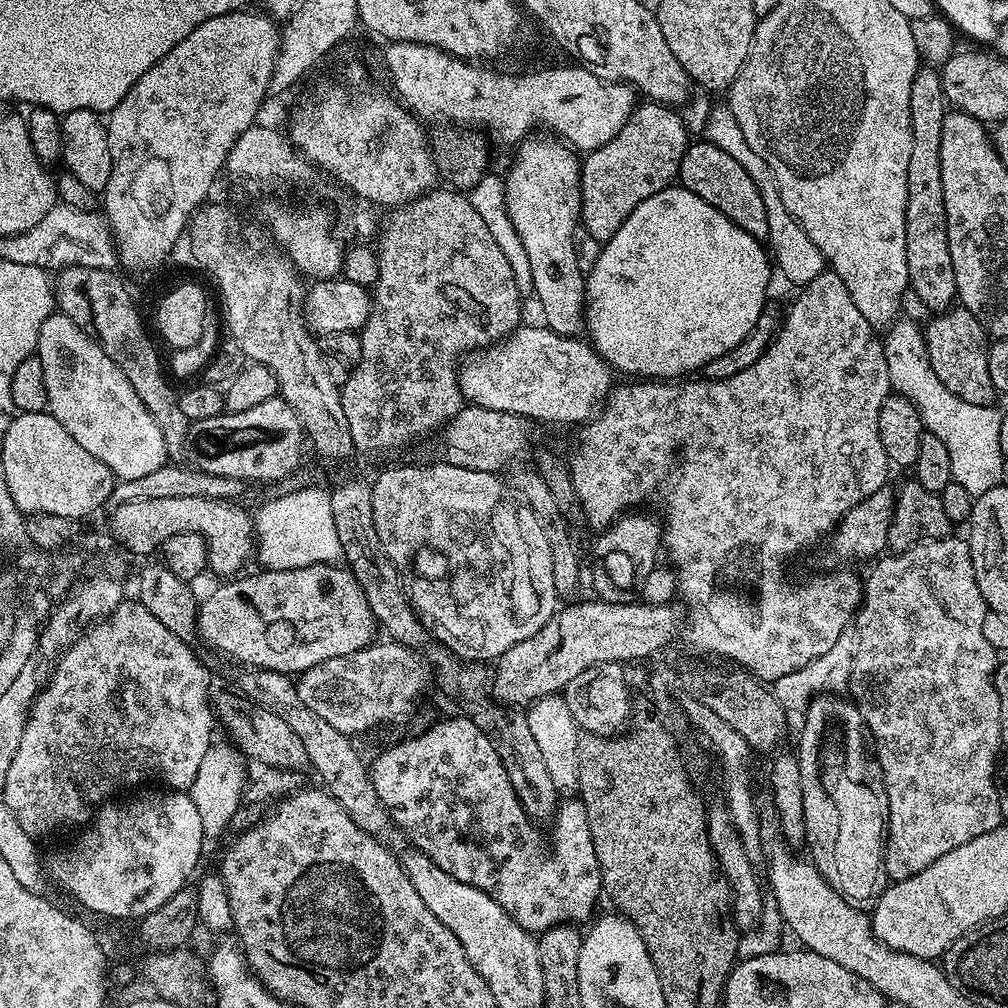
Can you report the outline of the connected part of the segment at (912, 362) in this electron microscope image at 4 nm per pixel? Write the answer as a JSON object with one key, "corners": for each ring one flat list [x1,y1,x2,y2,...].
{"corners":[[897,319,896,323,891,325,882,336,886,354,886,370,890,374,892,383,891,391,905,396,918,410,925,429,933,432,946,445,946,450,950,453,952,479,958,482,958,486,963,486,973,498,986,494,986,490,994,490,1006,480,1004,477,1004,448,1000,445,1000,431,1003,430,1004,424,1000,421,1000,412,992,404,974,406,974,402,962,402,962,398,950,394,950,390,946,390,942,382,938,382,938,374,934,374,930,366,930,358,924,341,924,328,916,325,912,320,904,319]]}

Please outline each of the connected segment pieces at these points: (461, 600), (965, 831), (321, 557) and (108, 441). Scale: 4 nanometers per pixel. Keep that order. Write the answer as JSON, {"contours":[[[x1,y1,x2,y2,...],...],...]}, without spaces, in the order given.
{"contours":[[[437,462,437,464,404,464,401,468,388,468,377,480,371,481,374,530,378,530,378,542,382,542,386,554,400,571,413,608,416,609,420,619,428,625,428,630,435,639,461,660,469,662,489,662,488,660,496,662,512,646,525,641,532,634,537,634,546,622,550,622,558,609,558,597,554,586,554,561,550,559,550,542,546,542,546,534,542,531,542,526,538,526,534,510,530,510,528,503,500,479,499,475,490,472,466,470,462,466]],[[949,534,943,536,941,540,925,540,899,554,885,555,872,565,874,565,872,573,869,574,868,580,866,576,863,581,862,603,854,617,856,652,854,648,850,656,847,691,850,693,852,703,862,714,864,727,875,744,875,759,880,761,880,769,884,771,884,789,888,799,884,872,889,881,895,882,918,874,918,870,926,870,930,862,938,862,942,854,950,854,950,850,958,850,958,846,970,842,970,838,978,838,978,834,986,834,990,830,1001,827,1000,799,995,778,1002,734,1000,699,994,683,998,653,982,635,982,618,986,618,990,609,985,604,982,590,978,590,978,582,974,578,974,566,967,539,960,537,959,540,956,534]],[[309,486,299,488,296,492,276,494,273,500,268,500,257,512,254,512,254,540,258,545,258,560,270,572,278,570,298,570,304,566,315,564,331,564,341,559,338,530,334,526,334,510,330,510,330,495,327,491]],[[53,314,46,318,46,322,42,322,35,355,42,362,42,374,46,377,47,411,58,418,62,426,66,426,66,431,70,438,74,438,74,442,80,443,89,454,94,454,98,462,106,462,117,481,143,478,169,463,170,457,162,438,162,430,158,430,158,422,150,410,146,410,142,398,138,398,126,374,104,353,98,341,90,333,83,332,69,316]]]}

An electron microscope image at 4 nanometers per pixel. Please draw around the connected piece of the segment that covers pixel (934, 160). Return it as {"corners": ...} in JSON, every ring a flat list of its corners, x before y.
{"corners":[[921,66,914,74,914,82,910,86,910,167,906,170,906,266,908,267,908,287,929,308,929,313,939,314,948,311,957,303,956,279,954,278,954,261,950,258,950,242,948,241,948,227,946,226,946,198,942,198,942,164,940,162,940,139,942,138,942,122,946,115,946,101,944,98,944,84,940,81,940,72,932,66]]}

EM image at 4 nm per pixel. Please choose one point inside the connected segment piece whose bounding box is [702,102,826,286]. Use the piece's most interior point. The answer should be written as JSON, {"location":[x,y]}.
{"location":[799,260]}

